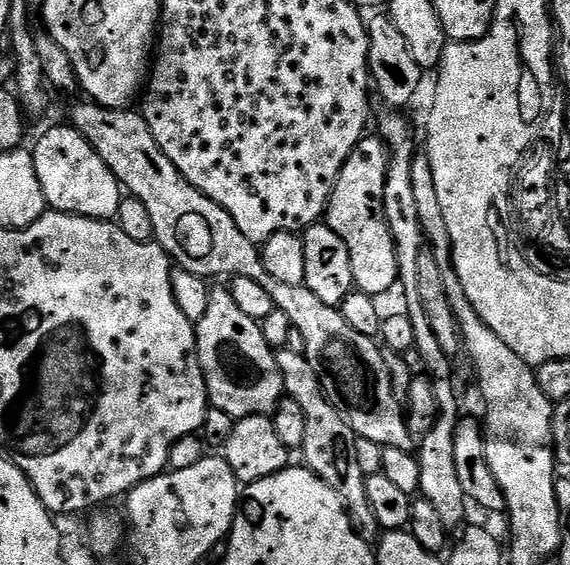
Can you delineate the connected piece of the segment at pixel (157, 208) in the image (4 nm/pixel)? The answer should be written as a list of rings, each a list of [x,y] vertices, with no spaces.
[[[95,101],[77,103],[69,111],[68,122],[92,145],[99,153],[99,157],[103,157],[107,169],[115,173],[122,188],[132,198],[139,200],[143,209],[147,209],[151,217],[153,239],[169,254],[170,260],[180,270],[195,273],[206,281],[213,281],[216,275],[251,277],[251,281],[259,281],[259,285],[263,285],[263,289],[271,293],[274,308],[287,313],[294,332],[298,336],[301,334],[301,339],[305,342],[304,357],[311,365],[323,393],[331,401],[333,408],[344,417],[347,425],[351,425],[357,438],[375,441],[381,448],[394,447],[413,451],[415,436],[409,431],[402,400],[393,392],[393,382],[385,364],[382,348],[377,348],[378,340],[351,329],[351,325],[347,325],[347,321],[341,316],[340,310],[331,305],[323,305],[323,301],[319,301],[319,297],[315,297],[311,289],[303,285],[283,285],[283,281],[275,281],[263,265],[258,244],[252,243],[250,239],[243,237],[243,233],[239,233],[239,225],[231,221],[231,213],[227,213],[227,209],[208,199],[202,191],[195,189],[181,176],[179,169],[171,165],[163,149],[159,149],[144,114],[140,110],[133,110],[124,107],[101,107]]]

